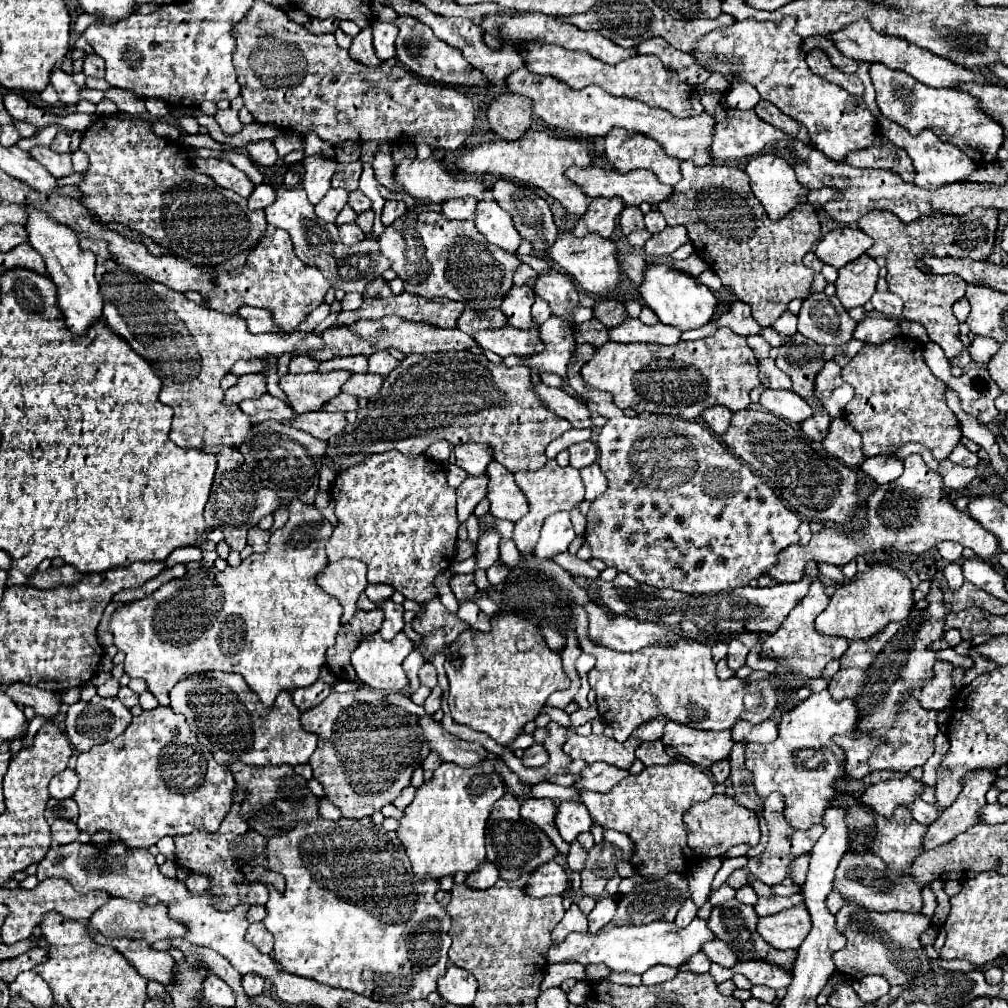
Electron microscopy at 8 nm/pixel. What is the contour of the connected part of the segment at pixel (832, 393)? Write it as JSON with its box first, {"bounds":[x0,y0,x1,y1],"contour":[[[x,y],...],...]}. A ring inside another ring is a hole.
{"bounds":[815,361,853,419],"contour":[[[827,361],[817,373],[815,397],[823,403],[823,407],[833,419],[843,415],[845,405],[853,399],[853,387],[841,379],[841,369],[837,363]]]}

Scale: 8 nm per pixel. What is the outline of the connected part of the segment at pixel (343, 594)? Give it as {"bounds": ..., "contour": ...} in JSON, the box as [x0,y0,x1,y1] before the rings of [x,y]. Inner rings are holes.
{"bounds":[317,559,367,623],"contour":[[[339,559],[325,565],[325,569],[317,575],[319,587],[323,587],[325,593],[337,597],[337,601],[343,607],[341,621],[347,623],[353,613],[357,611],[355,603],[359,595],[367,587],[367,567],[365,563],[357,559]]]}

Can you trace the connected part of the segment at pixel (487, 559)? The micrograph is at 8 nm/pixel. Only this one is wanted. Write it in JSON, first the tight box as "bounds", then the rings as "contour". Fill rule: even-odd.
{"bounds":[477,525,501,571],"contour":[[[487,525],[489,529],[479,537],[477,543],[477,569],[487,571],[491,565],[495,565],[499,561],[499,543],[501,543],[501,535],[493,529],[493,525]]]}

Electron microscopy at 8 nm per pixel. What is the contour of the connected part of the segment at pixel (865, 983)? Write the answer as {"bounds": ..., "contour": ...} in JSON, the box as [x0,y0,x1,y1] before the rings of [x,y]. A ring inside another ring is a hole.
{"bounds":[853,977,889,1003],"contour":[[[863,977],[859,981],[853,981],[853,989],[861,1001],[873,1003],[889,991],[889,983],[885,977]]]}

